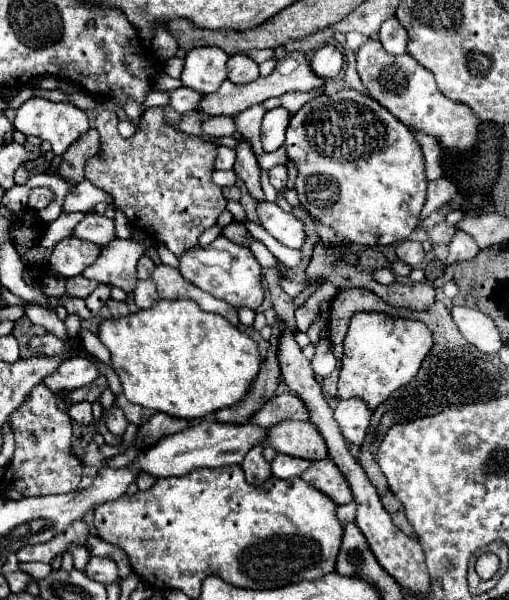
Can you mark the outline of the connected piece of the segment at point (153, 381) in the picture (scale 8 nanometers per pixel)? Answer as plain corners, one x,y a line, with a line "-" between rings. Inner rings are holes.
162,300
154,308
140,310
126,318
104,320
98,336
112,352
112,368
118,374
124,394
130,402
150,408
152,412
164,412
184,420
204,418
206,414
240,402
248,394
258,370
262,368
262,354
250,336
232,326
224,316
204,312
192,300

